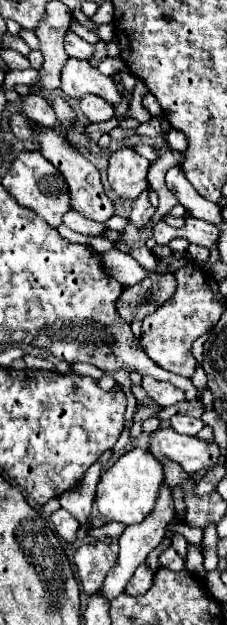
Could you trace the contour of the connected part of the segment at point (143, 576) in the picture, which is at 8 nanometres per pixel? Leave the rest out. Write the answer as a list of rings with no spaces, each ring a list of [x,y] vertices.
[[[144,562],[144,564],[140,564],[140,568],[136,568],[136,572],[134,572],[134,576],[132,576],[132,580],[124,592],[132,594],[132,596],[144,594],[152,586],[152,580],[154,580],[154,574],[152,574],[148,562]]]

